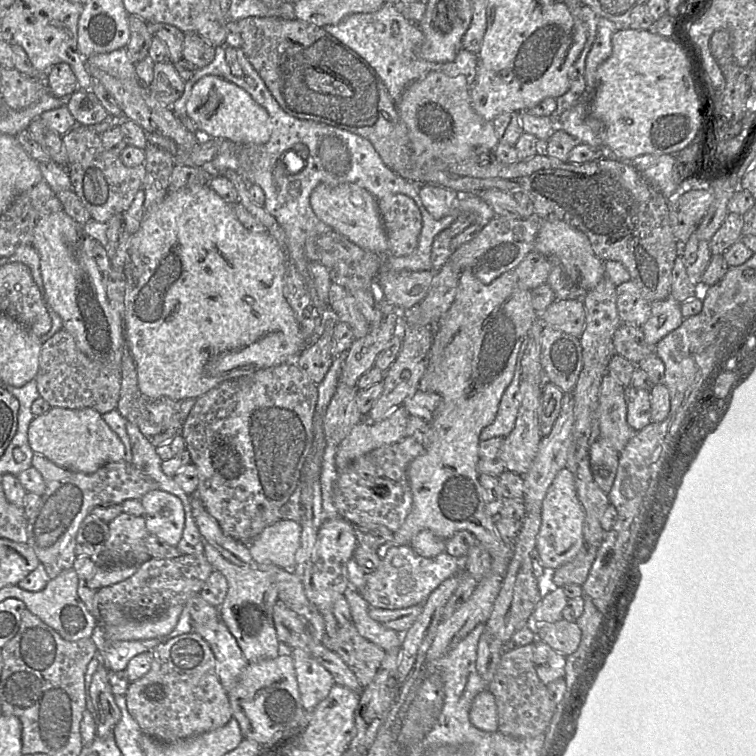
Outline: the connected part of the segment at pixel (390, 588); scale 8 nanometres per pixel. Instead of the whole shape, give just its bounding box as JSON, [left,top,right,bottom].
[358,545,462,609]

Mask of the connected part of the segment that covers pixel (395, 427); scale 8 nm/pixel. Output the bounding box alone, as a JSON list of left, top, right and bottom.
[335,405,410,470]

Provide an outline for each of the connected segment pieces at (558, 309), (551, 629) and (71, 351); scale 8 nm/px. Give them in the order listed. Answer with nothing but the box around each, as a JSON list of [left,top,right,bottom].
[[540,299,586,337],[533,618,581,656],[35,328,121,415]]

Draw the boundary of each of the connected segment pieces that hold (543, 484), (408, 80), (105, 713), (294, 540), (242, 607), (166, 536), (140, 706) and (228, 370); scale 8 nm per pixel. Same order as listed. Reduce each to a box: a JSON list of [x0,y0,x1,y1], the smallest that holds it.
[[524,393,574,514],[323,2,478,103],[86,662,121,737],[248,518,301,569],[203,540,290,662],[140,490,185,546],[125,631,232,744],[123,184,307,400]]

